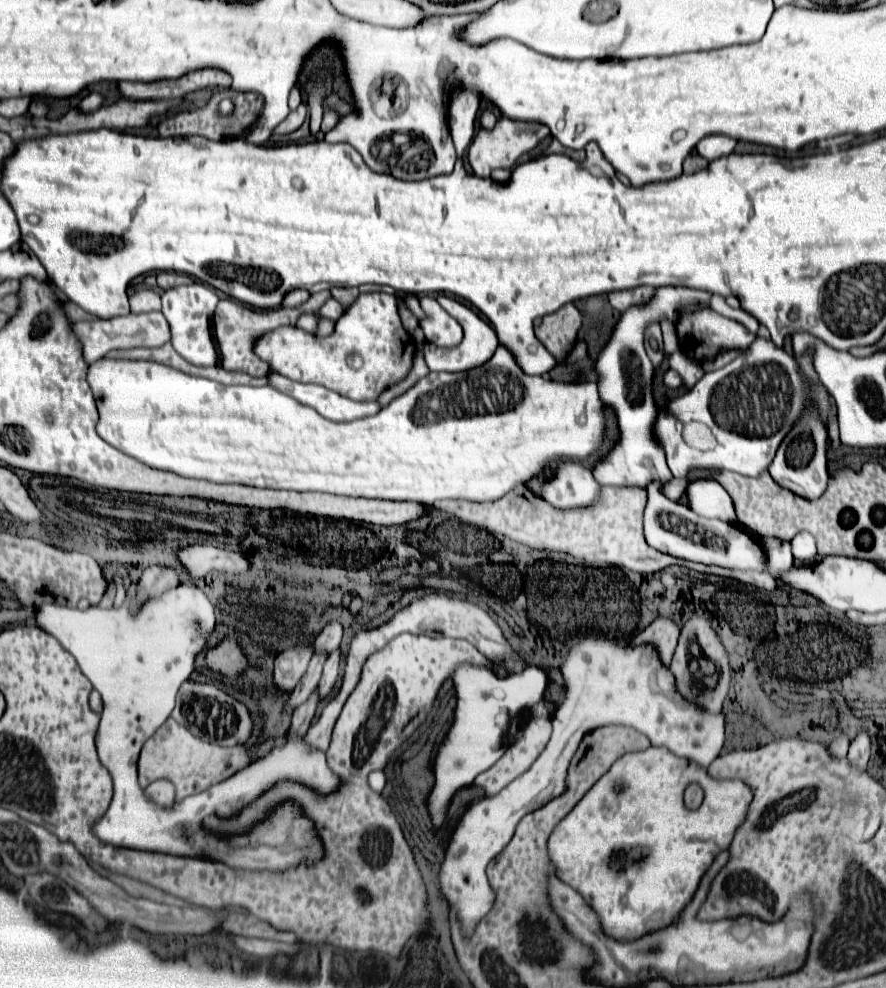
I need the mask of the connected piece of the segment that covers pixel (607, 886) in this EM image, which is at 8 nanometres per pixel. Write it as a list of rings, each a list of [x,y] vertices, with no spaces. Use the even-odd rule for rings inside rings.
[[[648,747],[646,751],[628,753],[612,765],[554,829],[548,851],[560,879],[582,893],[600,915],[606,935],[620,939],[642,937],[664,925],[664,921],[672,921],[672,917],[684,909],[684,901],[696,891],[704,869],[708,869],[716,853],[728,849],[736,825],[744,821],[748,801],[752,801],[752,793],[748,793],[742,781],[712,781],[706,769],[692,765],[692,761],[672,755],[668,749]],[[690,783],[698,783],[704,789],[704,801],[696,811],[684,807],[684,789]]]

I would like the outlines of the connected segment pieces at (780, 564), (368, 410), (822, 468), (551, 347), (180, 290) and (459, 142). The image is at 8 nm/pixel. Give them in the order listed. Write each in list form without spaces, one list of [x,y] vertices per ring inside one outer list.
[[[766,537],[764,539],[764,547],[768,549],[772,575],[776,575],[776,569],[788,569],[788,565],[794,563],[788,541],[780,541],[778,537]]]
[[[268,373],[268,385],[276,387],[284,395],[294,397],[302,405],[314,407],[322,417],[330,421],[352,421],[352,419],[370,417],[380,411],[380,405],[376,401],[364,401],[364,403],[352,401],[318,385],[304,385],[304,383],[288,381],[286,377],[278,373]]]
[[[808,411],[794,427],[794,441],[784,441],[780,445],[772,465],[768,467],[768,473],[778,485],[792,491],[794,495],[800,495],[804,499],[818,499],[828,485],[826,451],[828,451],[826,425],[820,421],[816,411]]]
[[[568,303],[556,313],[542,317],[540,327],[536,329],[536,337],[554,355],[554,359],[562,361],[572,349],[580,325],[582,325],[580,311],[572,303]]]
[[[204,283],[178,285],[162,293],[162,313],[172,327],[172,345],[184,359],[188,359],[194,365],[210,367],[218,363],[216,345],[212,341],[212,335],[208,335],[210,317],[214,315],[216,303],[218,303],[218,295]]]
[[[454,89],[450,101],[450,131],[458,157],[466,151],[474,137],[474,121],[480,107],[480,95],[470,89]]]

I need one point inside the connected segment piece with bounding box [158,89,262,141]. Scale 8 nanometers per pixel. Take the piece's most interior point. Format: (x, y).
(206, 122)

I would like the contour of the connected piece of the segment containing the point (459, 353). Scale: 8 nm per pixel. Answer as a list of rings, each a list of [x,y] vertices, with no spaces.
[[[438,295],[438,301],[462,325],[464,339],[460,341],[460,345],[454,345],[454,347],[436,347],[432,343],[426,343],[422,353],[424,353],[424,361],[430,367],[430,371],[464,371],[464,369],[470,369],[470,367],[476,367],[476,365],[482,365],[484,361],[488,361],[488,357],[492,357],[492,353],[496,351],[496,345],[498,345],[498,337],[496,337],[496,331],[492,329],[492,325],[488,321],[484,321],[482,317],[478,317],[470,307],[462,305],[460,301],[456,301],[452,297]]]

